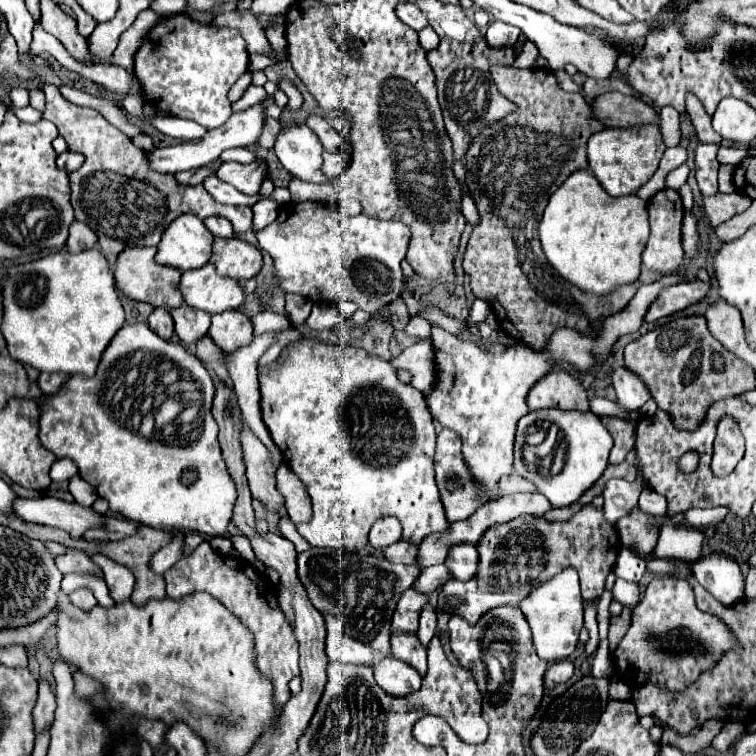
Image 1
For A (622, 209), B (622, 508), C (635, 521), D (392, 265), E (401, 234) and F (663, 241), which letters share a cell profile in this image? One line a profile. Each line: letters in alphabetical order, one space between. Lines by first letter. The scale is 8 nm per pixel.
A
B
C
D E
F

